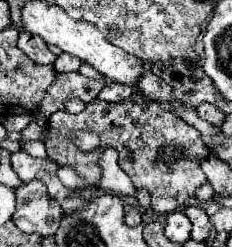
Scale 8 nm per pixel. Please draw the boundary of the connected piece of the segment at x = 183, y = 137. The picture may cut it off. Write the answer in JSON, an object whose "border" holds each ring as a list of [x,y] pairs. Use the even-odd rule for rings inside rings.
{"border":[[[108,82],[98,94],[100,100],[94,98],[94,102],[90,102],[84,112],[54,112],[48,118],[50,138],[46,142],[46,152],[48,158],[54,160],[58,166],[74,168],[88,186],[98,188],[102,178],[98,170],[98,156],[104,148],[116,148],[120,154],[120,168],[130,176],[136,188],[144,188],[150,192],[154,200],[154,212],[168,214],[182,206],[190,196],[194,196],[194,190],[206,182],[206,176],[200,170],[198,162],[208,156],[208,148],[200,140],[200,132],[194,126],[186,124],[176,114],[160,108],[156,102],[146,100],[140,90],[136,90],[134,94],[132,92],[132,86]],[[80,130],[96,132],[100,136],[100,148],[96,148],[94,152],[82,152],[76,144],[72,144],[70,134],[76,134]]]}

